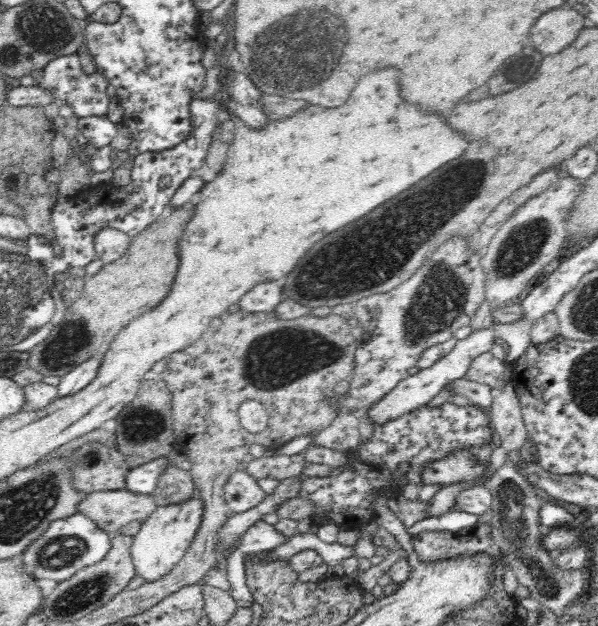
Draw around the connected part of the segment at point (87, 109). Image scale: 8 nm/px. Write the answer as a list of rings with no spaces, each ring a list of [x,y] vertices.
[[[78,53],[57,57],[54,61],[50,61],[46,67],[43,67],[43,75],[37,84],[52,92],[52,99],[58,105],[65,102],[69,103],[73,107],[74,115],[78,118],[106,116],[108,113],[110,101],[106,92],[108,81],[100,71],[86,74],[82,70]]]

